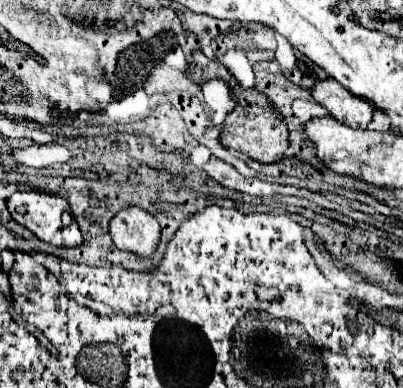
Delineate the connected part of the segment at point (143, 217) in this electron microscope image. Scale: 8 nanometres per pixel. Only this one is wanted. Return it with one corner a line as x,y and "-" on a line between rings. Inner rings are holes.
127,207
113,217
109,235
117,249
135,253
139,257
151,257
159,245
161,227
145,209

